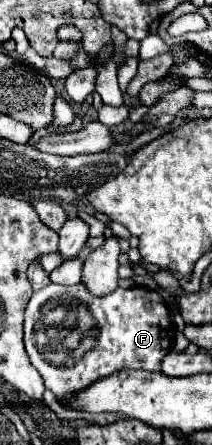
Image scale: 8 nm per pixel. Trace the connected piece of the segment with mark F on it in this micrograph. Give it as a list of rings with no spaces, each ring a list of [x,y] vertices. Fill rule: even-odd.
[[[83,283],[77,285],[47,285],[31,295],[25,309],[25,349],[33,367],[41,373],[45,387],[55,393],[57,399],[67,397],[95,383],[97,379],[115,373],[119,369],[147,369],[159,371],[161,359],[171,351],[173,321],[161,295],[147,287],[117,287],[105,297],[93,297]]]

